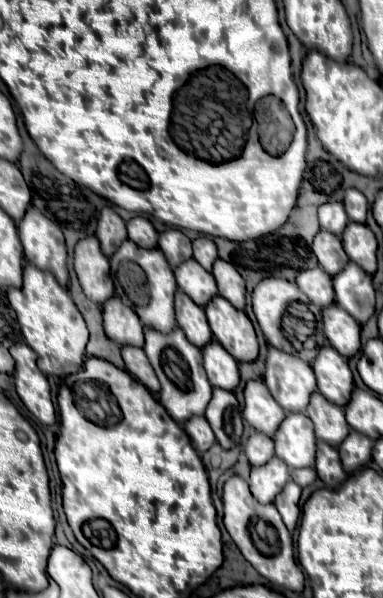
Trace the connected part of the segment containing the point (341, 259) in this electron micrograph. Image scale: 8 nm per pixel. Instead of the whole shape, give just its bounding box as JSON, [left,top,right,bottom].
[312,230,348,276]

